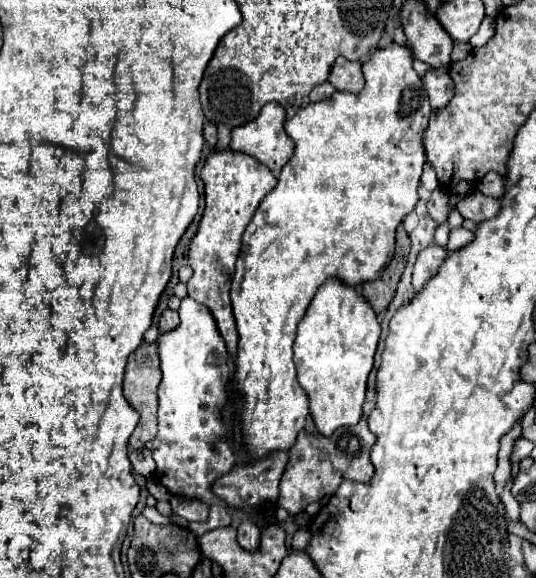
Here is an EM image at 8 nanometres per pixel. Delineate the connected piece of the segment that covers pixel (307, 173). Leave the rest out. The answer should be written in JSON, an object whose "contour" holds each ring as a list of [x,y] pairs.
{"contour":[[[391,43],[385,49],[377,49],[371,55],[371,59],[363,63],[363,75],[365,75],[365,87],[363,87],[361,93],[353,95],[353,93],[335,91],[335,95],[331,99],[325,99],[325,101],[319,101],[319,103],[309,103],[307,107],[301,107],[291,119],[285,121],[285,133],[295,143],[293,157],[281,169],[277,185],[269,191],[267,197],[263,197],[259,209],[255,211],[251,223],[245,227],[245,233],[243,233],[243,245],[241,245],[241,253],[237,257],[235,275],[233,275],[233,281],[231,281],[231,303],[233,303],[233,315],[235,315],[237,331],[239,331],[237,357],[235,357],[235,375],[233,375],[233,381],[231,381],[233,393],[229,397],[229,405],[225,405],[221,409],[221,413],[229,415],[229,423],[231,425],[239,425],[241,427],[241,443],[243,443],[243,449],[245,449],[245,453],[247,453],[251,463],[255,463],[257,459],[269,457],[271,453],[277,453],[277,451],[289,451],[295,445],[297,433],[305,427],[305,419],[309,415],[309,403],[307,403],[305,391],[297,383],[297,371],[295,371],[295,363],[293,363],[293,341],[295,341],[297,325],[303,319],[313,295],[317,293],[317,289],[327,279],[339,279],[347,287],[357,287],[361,283],[377,279],[381,275],[383,267],[393,257],[397,225],[405,219],[407,213],[411,213],[415,209],[415,205],[419,201],[417,185],[419,185],[419,177],[423,173],[423,163],[427,159],[425,157],[425,147],[423,147],[423,131],[425,131],[425,127],[429,123],[429,115],[431,115],[433,109],[429,105],[427,91],[425,91],[419,75],[413,69],[413,57],[411,57],[407,47]]]}

